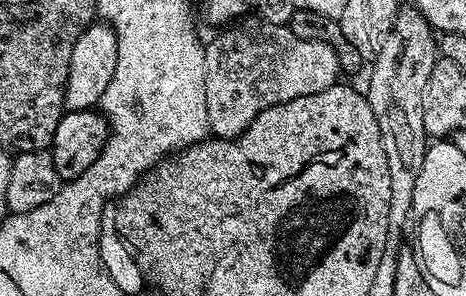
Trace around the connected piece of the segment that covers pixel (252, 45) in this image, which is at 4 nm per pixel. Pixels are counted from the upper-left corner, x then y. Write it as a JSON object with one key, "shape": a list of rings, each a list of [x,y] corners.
{"shape":[[[250,19],[227,24],[205,46],[206,118],[210,133],[218,139],[240,136],[260,111],[327,89],[340,77],[338,56],[331,45],[300,39],[286,23],[246,20]]]}

